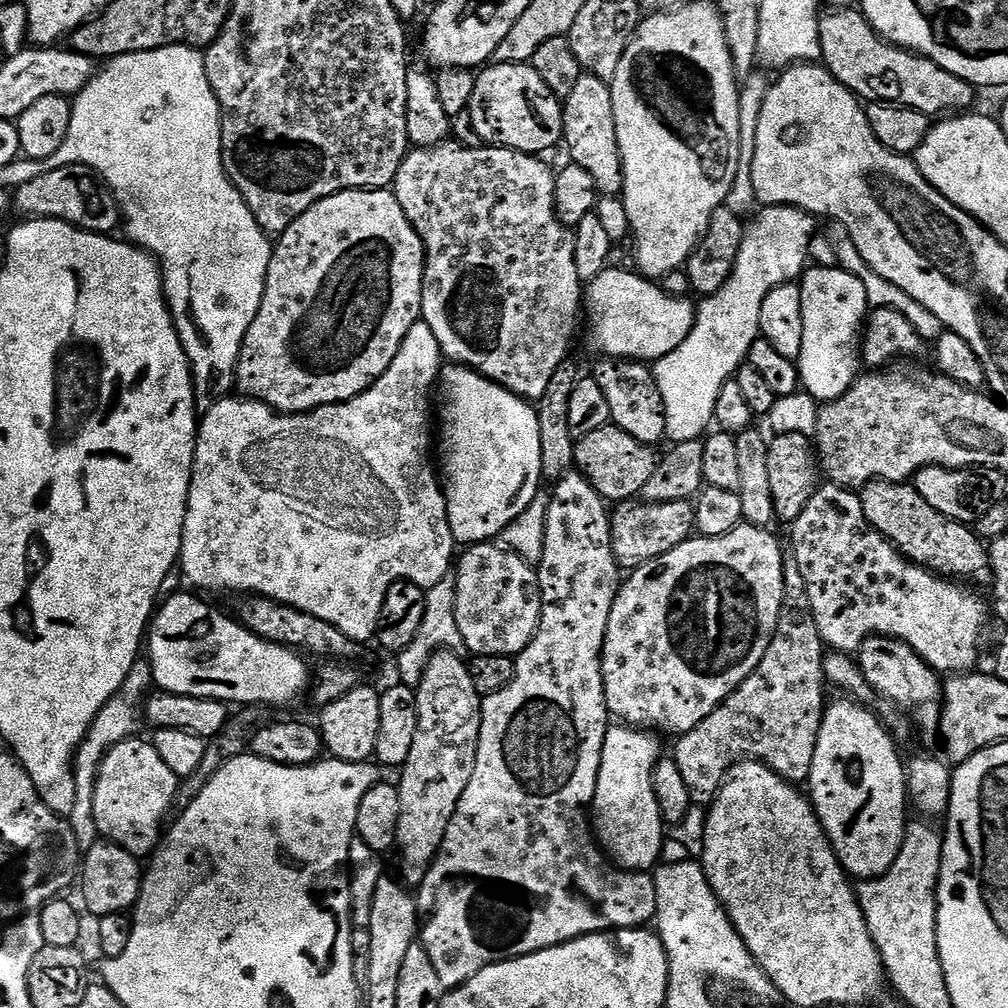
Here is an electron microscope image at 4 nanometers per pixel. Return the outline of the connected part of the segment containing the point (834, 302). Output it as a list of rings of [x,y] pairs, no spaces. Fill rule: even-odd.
[[[843,266],[809,267],[799,281],[802,350],[798,367],[803,391],[818,402],[842,398],[862,372],[862,333],[870,315],[866,286]]]

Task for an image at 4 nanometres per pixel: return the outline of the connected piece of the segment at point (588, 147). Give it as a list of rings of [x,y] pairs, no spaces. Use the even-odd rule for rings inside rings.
[[[581,74],[578,86],[563,101],[564,138],[571,163],[582,166],[594,178],[600,196],[620,196],[624,191],[624,163],[618,146],[618,130],[614,122],[614,102],[609,81]]]

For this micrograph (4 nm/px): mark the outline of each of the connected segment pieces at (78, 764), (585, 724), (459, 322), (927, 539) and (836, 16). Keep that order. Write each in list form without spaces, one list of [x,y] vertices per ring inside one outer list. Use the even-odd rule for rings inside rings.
[[[137,658],[130,674],[126,678],[123,689],[102,706],[102,710],[97,714],[96,720],[92,723],[92,728],[86,734],[86,738],[76,749],[74,767],[76,770],[76,785],[78,786],[78,805],[91,805],[94,798],[94,790],[98,782],[98,774],[106,754],[114,746],[118,746],[123,740],[135,737],[140,728],[140,724],[145,723],[144,702],[146,697],[153,691],[154,681],[152,678],[152,662],[147,658]]]
[[[579,474],[565,476],[551,489],[551,493],[552,501],[546,518],[546,542],[538,565],[540,593],[544,599],[540,625],[530,646],[526,646],[526,650],[522,650],[519,656],[515,657],[514,682],[510,682],[510,686],[494,694],[483,697],[480,705],[482,726],[478,742],[478,758],[474,766],[474,774],[470,778],[470,786],[466,786],[466,794],[462,794],[458,802],[452,825],[446,830],[446,838],[440,847],[439,856],[430,866],[426,878],[418,885],[418,903],[422,913],[419,939],[423,943],[426,954],[430,954],[430,962],[434,962],[434,967],[438,970],[438,978],[442,978],[442,986],[446,990],[459,988],[467,980],[474,978],[474,974],[478,974],[486,966],[496,964],[499,960],[513,960],[519,956],[534,954],[538,950],[546,950],[576,940],[579,936],[590,936],[597,932],[611,932],[622,928],[638,928],[647,925],[656,914],[655,879],[648,874],[621,870],[609,863],[594,835],[594,825],[590,819],[592,800],[596,797],[604,739],[610,727],[610,713],[604,693],[604,670],[600,655],[604,653],[604,639],[610,622],[610,610],[614,606],[622,583],[622,575],[620,576],[622,564],[612,549],[610,508],[591,482]]]
[[[445,142],[443,144],[435,144],[433,148],[416,148],[415,150],[409,151],[408,155],[404,157],[402,166],[398,170],[396,179],[394,181],[394,195],[396,201],[402,210],[406,214],[408,221],[416,227],[417,234],[420,235],[420,240],[423,241],[426,249],[426,275],[424,277],[424,298],[422,300],[422,310],[420,315],[423,323],[426,323],[434,330],[434,336],[438,338],[440,343],[441,353],[445,357],[448,356],[449,361],[459,362],[461,365],[467,366],[475,370],[475,372],[481,372],[483,376],[488,377],[496,384],[500,384],[504,388],[509,388],[510,391],[516,393],[518,396],[524,397],[529,402],[538,402],[546,394],[546,388],[550,386],[550,378],[554,378],[554,370],[558,370],[558,366],[562,366],[564,361],[569,359],[570,352],[568,352],[568,343],[576,336],[576,327],[582,324],[582,281],[578,274],[578,266],[574,260],[574,248],[576,237],[575,235],[569,234],[568,236],[563,227],[561,227],[560,217],[556,211],[556,172],[554,168],[551,168],[547,164],[547,159],[541,158],[539,155],[530,152],[515,152],[513,148],[497,148],[495,146],[479,146],[479,147],[468,147],[465,144],[459,142]]]
[[[872,480],[859,489],[858,495],[870,526],[891,540],[908,560],[945,578],[969,576],[973,585],[987,585],[991,581],[989,545],[969,525],[934,510],[934,506],[930,506],[930,502],[918,494],[915,483]]]
[[[855,7],[836,8],[829,16],[828,13],[821,15],[820,45],[823,67],[839,84],[855,92],[861,101],[887,100],[925,112],[929,118],[971,109],[968,107],[972,104],[973,84],[938,67],[919,52],[889,44],[872,29],[863,11]]]

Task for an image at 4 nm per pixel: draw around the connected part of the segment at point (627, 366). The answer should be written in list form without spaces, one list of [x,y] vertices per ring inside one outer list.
[[[604,358],[601,361],[594,372],[594,378],[598,386],[602,386],[602,394],[606,394],[606,402],[610,402],[612,423],[626,430],[630,438],[638,438],[638,442],[659,445],[659,440],[663,441],[667,437],[668,418],[653,369],[639,360]]]

